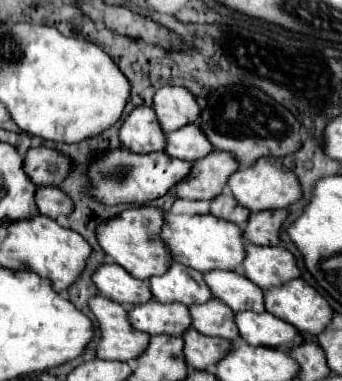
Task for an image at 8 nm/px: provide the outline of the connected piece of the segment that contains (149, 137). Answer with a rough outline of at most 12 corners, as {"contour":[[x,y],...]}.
{"contour":[[136,107],[120,127],[122,145],[140,155],[164,151],[156,113]]}

